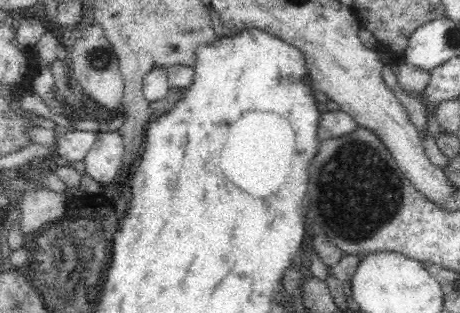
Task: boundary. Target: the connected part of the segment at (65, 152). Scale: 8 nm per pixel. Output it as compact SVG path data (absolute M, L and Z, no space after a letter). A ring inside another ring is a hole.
M73 131L62 133L56 138L55 151L64 162L80 168L88 151L96 142L96 131Z

